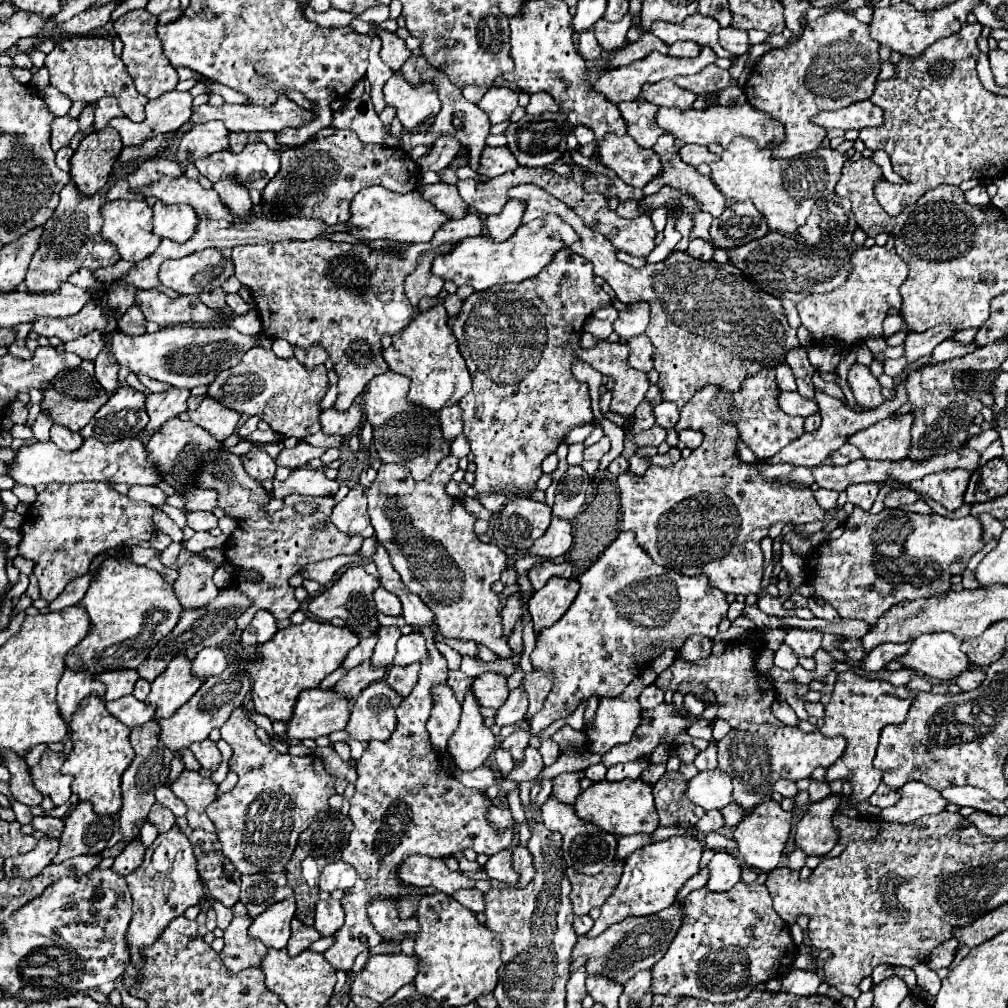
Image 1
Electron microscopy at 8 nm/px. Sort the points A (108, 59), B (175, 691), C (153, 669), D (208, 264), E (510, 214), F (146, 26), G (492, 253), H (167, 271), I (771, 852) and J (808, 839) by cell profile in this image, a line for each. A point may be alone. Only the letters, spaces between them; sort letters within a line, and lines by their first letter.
A
B
C
D H
E
F
G
I
J

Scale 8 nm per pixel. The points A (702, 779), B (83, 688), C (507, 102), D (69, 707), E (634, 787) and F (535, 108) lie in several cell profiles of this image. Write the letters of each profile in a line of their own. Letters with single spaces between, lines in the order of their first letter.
A
B D
C
E
F

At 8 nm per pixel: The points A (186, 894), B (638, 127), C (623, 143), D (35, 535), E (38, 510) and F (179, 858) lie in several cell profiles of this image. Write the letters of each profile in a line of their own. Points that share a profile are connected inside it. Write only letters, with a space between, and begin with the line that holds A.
A F
B
C
D E

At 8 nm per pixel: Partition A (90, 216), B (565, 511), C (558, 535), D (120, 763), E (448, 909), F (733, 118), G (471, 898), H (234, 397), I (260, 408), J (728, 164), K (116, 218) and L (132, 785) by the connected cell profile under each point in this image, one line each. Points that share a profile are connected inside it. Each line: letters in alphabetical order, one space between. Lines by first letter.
A
B
C
D
E
F
G
H I
J
K
L

